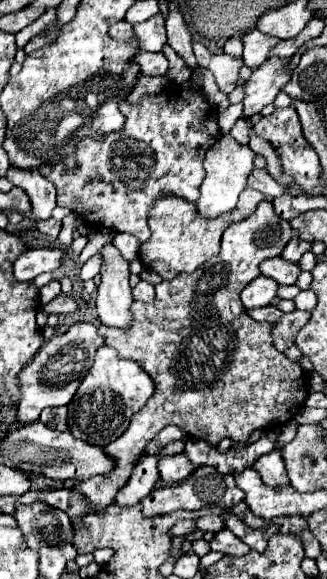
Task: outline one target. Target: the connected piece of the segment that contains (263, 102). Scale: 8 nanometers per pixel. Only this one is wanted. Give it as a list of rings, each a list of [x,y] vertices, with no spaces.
[[[269,58],[245,82],[245,100],[243,100],[245,118],[259,114],[267,104],[275,100],[281,88],[289,82],[291,72],[285,70],[285,64],[287,60]]]

